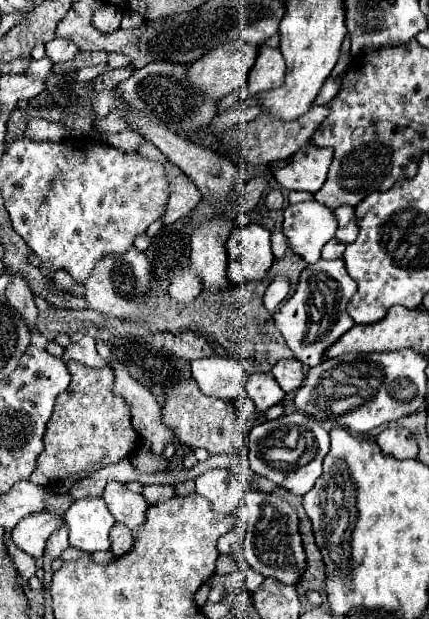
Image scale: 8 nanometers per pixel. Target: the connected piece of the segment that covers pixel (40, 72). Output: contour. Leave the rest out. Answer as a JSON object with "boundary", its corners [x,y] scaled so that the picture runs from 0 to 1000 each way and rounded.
{"boundary":[[[100,92],[100,95],[91,95],[91,99],[72,95],[63,118],[68,118],[68,121],[82,121],[82,124],[105,128],[105,124],[110,124],[110,118],[119,115],[119,108],[124,108],[124,99],[119,99],[119,95],[110,95],[110,92]]]}

